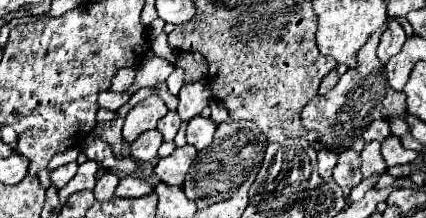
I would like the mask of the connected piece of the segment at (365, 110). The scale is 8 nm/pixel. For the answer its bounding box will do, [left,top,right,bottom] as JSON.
[301,28,407,154]

